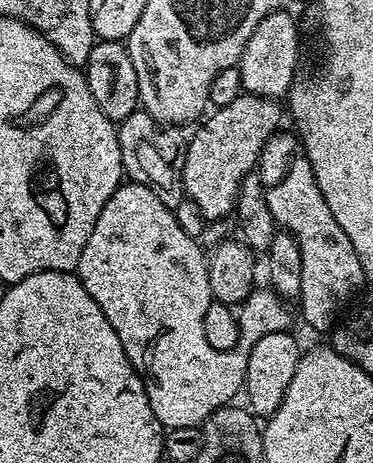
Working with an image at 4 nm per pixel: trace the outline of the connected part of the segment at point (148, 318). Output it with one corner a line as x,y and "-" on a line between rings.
134,183
120,184
119,188
113,191
109,203
105,203
105,207
101,207
101,215
97,215
97,223
93,223
93,235
89,235
89,243
85,243
85,251
81,251
81,259
77,270
79,282
83,284
85,291
89,291
89,295
93,295
93,303
97,303
97,307
101,307
101,311
105,315
105,319
109,319
113,331
117,331
125,355
131,360
132,367
142,376
143,386
149,399
149,407
153,407
153,415
157,415
157,419
164,430
173,427
200,427
203,422
209,419
209,415
213,415
213,411
217,411
223,405
232,404
236,400
235,396
238,393
240,396
241,390
244,388
247,379
247,357
253,351
257,339
274,333
285,333
292,328
290,326
291,309
287,306
290,304
280,297
274,289
264,287
261,291
259,289
252,292
241,305
241,332
239,342
235,344
235,348
229,351
217,351
213,347
209,347
209,343
205,339
205,311
209,311
213,298
209,285
208,262
205,260
205,251
203,253
202,247
183,230
182,223
174,216
176,214
164,203
161,203
157,195
153,195
153,191
149,191
149,187

